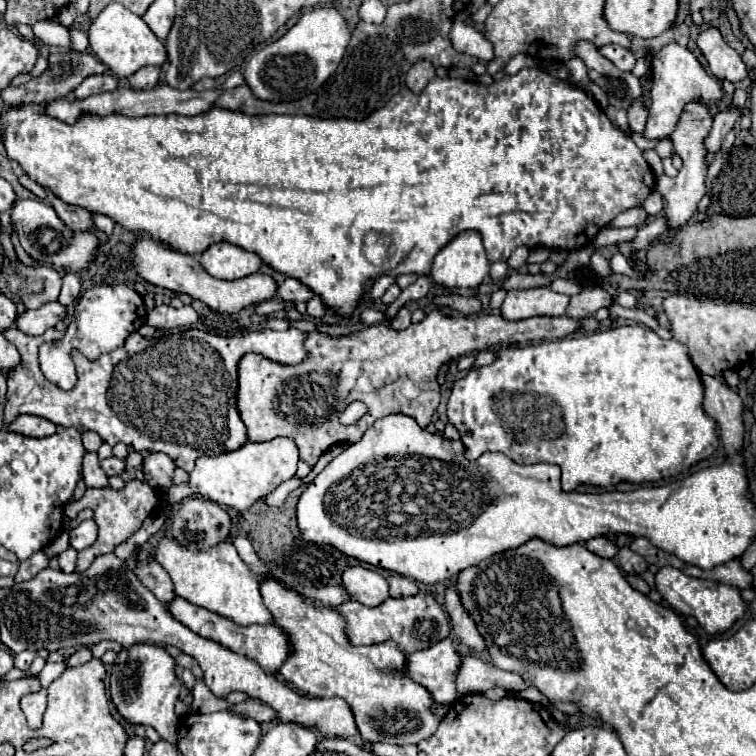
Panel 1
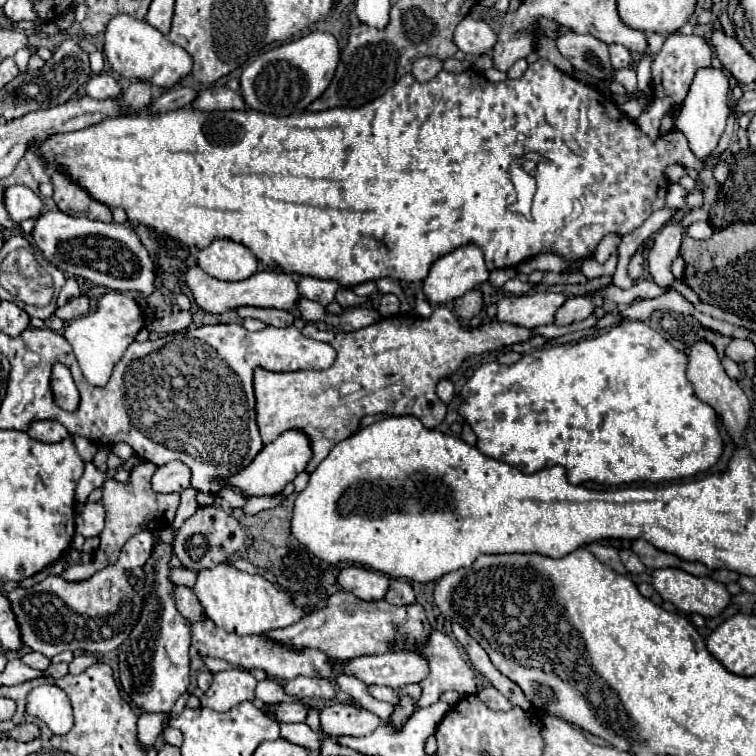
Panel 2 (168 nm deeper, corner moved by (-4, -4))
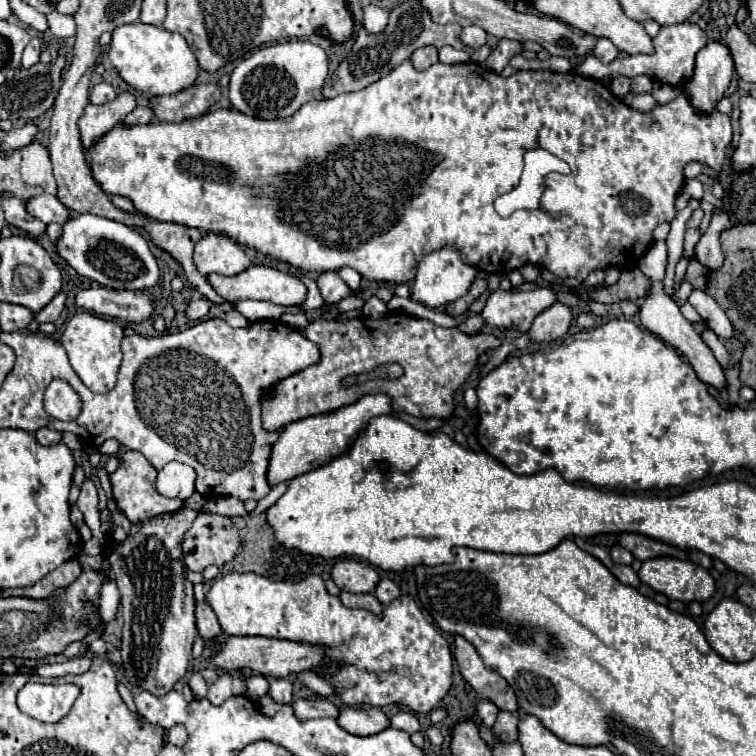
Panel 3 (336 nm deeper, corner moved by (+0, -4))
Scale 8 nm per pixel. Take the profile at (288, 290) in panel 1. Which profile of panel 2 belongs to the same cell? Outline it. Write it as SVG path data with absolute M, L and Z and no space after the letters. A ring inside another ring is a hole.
M303 276L303 280L299 282L301 296L315 300L315 302L321 302L323 306L327 306L335 300L337 290L339 290L339 282L335 282L335 280L321 280L321 278Z

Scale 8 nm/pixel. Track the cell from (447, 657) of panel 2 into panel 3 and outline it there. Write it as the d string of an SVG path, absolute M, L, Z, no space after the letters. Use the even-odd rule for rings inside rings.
M247 572L247 574L225 574L217 578L211 588L205 592L205 602L213 608L219 626L225 636L267 636L267 638L287 638L301 640L309 644L321 644L327 648L327 658L347 662L333 678L327 678L339 688L339 698L347 706L355 704L371 704L371 706L387 706L387 704L405 704L413 712L431 712L449 692L453 684L453 656L449 642L443 632L437 630L417 608L411 596L399 596L385 610L383 618L367 610L351 610L345 608L337 596L325 592L325 582L321 576L313 574L301 582L273 582L265 576Z

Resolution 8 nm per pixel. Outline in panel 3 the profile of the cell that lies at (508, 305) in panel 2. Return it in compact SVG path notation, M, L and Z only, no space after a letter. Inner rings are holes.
M535 288L529 292L495 290L481 316L491 328L517 328L527 332L537 314L557 302L557 294L549 288Z

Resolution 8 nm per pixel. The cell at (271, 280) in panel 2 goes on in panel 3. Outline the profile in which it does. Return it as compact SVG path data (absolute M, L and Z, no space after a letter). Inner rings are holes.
M251 266L245 272L235 274L235 276L209 274L207 282L215 288L215 292L219 296L223 296L229 302L261 300L261 302L271 302L271 304L279 304L279 306L297 306L305 300L305 294L307 294L307 288L299 278L289 276L289 274L279 272L277 268L269 268L269 266Z

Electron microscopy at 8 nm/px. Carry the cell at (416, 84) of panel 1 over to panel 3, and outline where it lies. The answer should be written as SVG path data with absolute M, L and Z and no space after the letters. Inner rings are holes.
M423 46L423 48L415 50L411 56L411 62L413 62L415 70L427 70L429 66L433 66L433 62L437 62L437 48Z

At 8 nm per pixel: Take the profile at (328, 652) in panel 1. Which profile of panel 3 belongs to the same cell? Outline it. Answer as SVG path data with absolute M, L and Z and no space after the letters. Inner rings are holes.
M275 678L275 680L271 680L269 694L273 696L273 700L277 700L281 704L291 704L293 702L293 682L289 682L285 678Z

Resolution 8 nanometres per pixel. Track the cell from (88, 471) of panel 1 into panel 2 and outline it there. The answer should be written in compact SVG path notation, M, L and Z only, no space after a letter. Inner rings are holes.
M71 436L71 438L73 438L73 442L75 442L75 448L77 448L79 456L81 456L83 460L93 460L93 456L95 456L95 452L97 452L97 446L95 446L93 442L89 442L87 438L81 438L81 436Z

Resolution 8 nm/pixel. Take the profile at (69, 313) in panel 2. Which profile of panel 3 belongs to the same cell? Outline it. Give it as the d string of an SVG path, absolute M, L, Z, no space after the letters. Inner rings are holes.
M89 288L75 296L75 304L81 310L119 318L125 322L143 322L153 314L151 296L141 290L111 290L111 288Z

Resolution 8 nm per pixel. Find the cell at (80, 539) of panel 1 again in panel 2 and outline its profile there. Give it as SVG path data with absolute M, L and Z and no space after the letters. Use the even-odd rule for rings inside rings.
M87 502L81 510L81 514L77 514L77 518L75 518L75 530L79 534L83 534L85 538L99 536L103 530L103 522L105 522L103 504L101 502Z

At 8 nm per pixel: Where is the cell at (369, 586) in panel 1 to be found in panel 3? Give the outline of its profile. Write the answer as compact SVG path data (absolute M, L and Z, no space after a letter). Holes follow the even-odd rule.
M349 558L335 562L331 570L331 578L341 590L355 594L373 592L379 582L379 574L375 572L375 568L367 566L367 562L357 562Z

